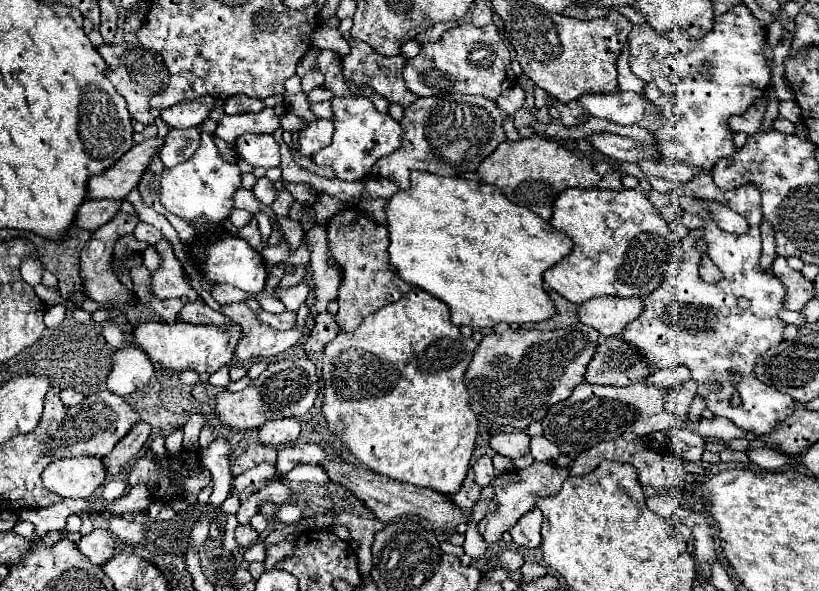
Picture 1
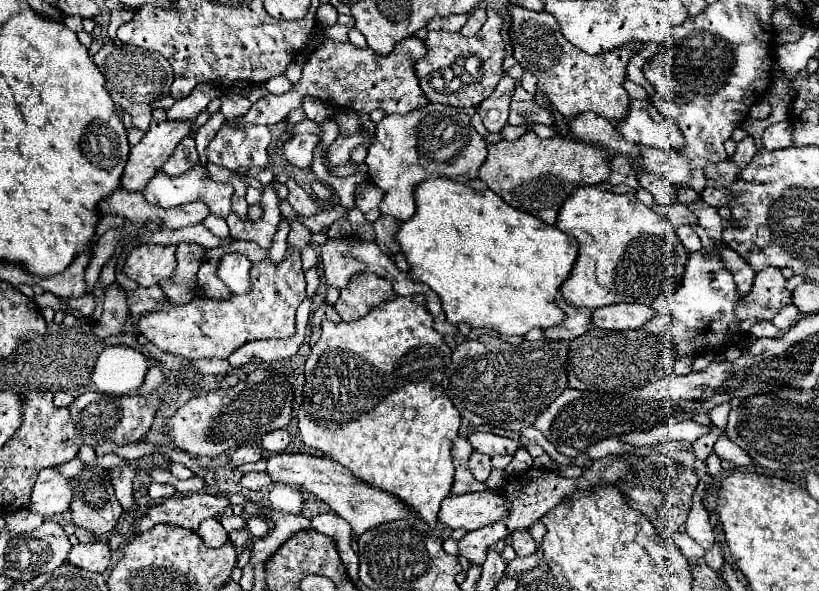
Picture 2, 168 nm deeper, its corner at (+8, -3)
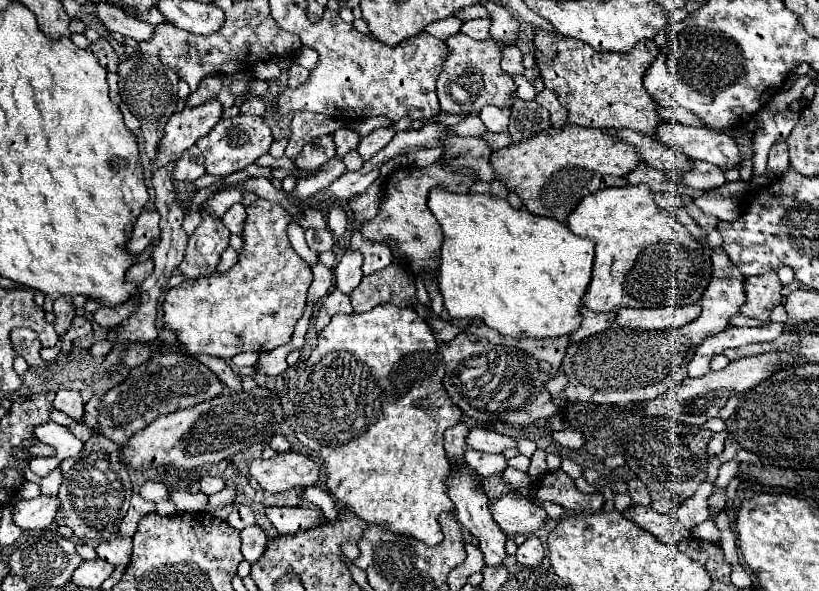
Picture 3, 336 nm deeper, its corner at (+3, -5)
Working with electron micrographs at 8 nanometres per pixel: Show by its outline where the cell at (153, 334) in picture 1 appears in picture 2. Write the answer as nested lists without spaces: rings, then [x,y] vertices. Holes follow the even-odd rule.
[[[288,247],[286,257],[280,263],[272,263],[268,257],[254,263],[250,269],[250,279],[250,293],[230,295],[228,299],[194,295],[192,301],[176,305],[164,297],[160,309],[140,317],[138,331],[158,349],[172,355],[182,355],[186,359],[226,359],[248,341],[292,337],[292,333],[296,333],[296,307],[306,297],[306,281],[298,249]]]

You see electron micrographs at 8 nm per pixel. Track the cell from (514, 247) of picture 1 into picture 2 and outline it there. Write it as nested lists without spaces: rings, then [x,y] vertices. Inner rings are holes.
[[[428,179],[424,183],[420,183],[416,187],[416,213],[412,219],[404,221],[398,229],[398,235],[396,235],[396,241],[400,243],[402,247],[402,253],[406,255],[408,259],[408,265],[410,265],[410,275],[414,281],[420,281],[420,283],[426,283],[432,291],[438,293],[440,301],[442,301],[442,309],[446,313],[446,319],[454,325],[460,325],[460,323],[468,323],[472,329],[480,329],[480,327],[488,327],[488,329],[494,329],[498,331],[500,335],[526,335],[530,329],[538,327],[538,329],[548,329],[548,327],[554,327],[554,325],[560,325],[564,321],[564,311],[558,309],[556,305],[556,295],[562,287],[562,281],[566,281],[570,277],[570,271],[574,267],[574,261],[578,257],[578,241],[570,235],[566,235],[564,231],[560,231],[558,227],[554,225],[546,225],[544,221],[540,221],[538,217],[532,217],[530,213],[524,213],[524,211],[518,211],[514,207],[510,207],[508,203],[504,203],[494,191],[490,189],[484,189],[484,191],[476,191],[468,185],[460,185],[452,179]]]

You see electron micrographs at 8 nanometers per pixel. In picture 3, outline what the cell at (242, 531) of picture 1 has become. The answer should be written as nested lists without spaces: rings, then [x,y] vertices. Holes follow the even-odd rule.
[[[257,525],[245,527],[241,531],[241,541],[243,541],[243,547],[241,547],[243,557],[249,563],[255,563],[263,555],[263,551],[267,549],[267,543],[269,543],[265,531],[261,527],[257,527]]]

